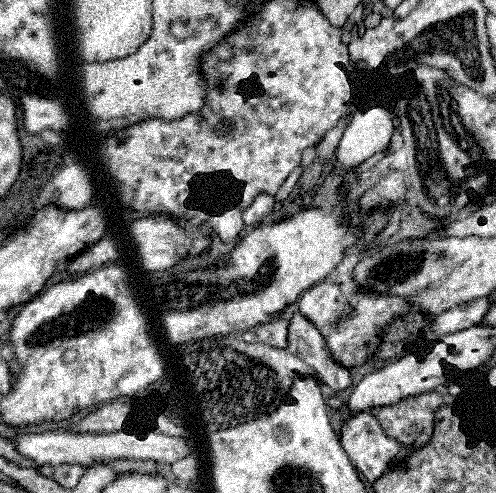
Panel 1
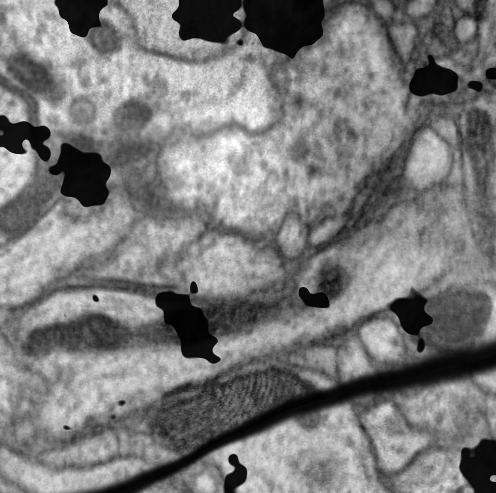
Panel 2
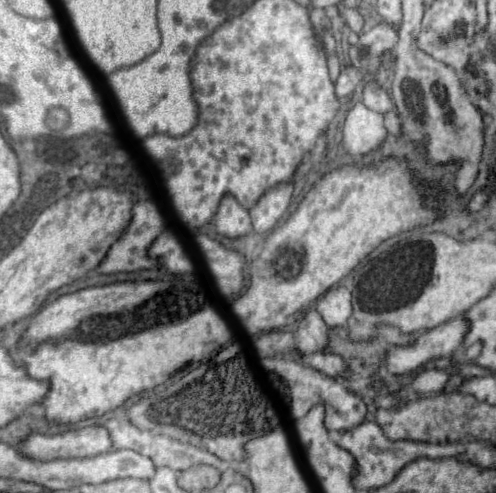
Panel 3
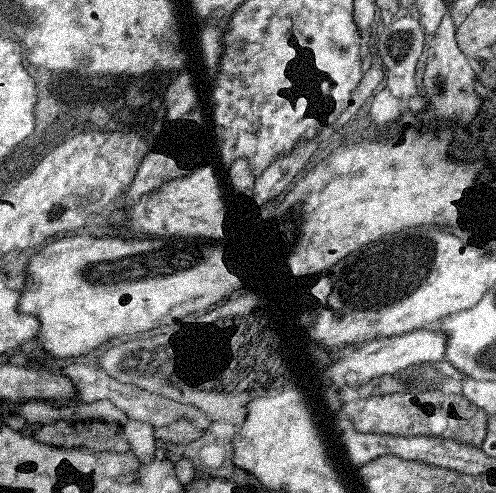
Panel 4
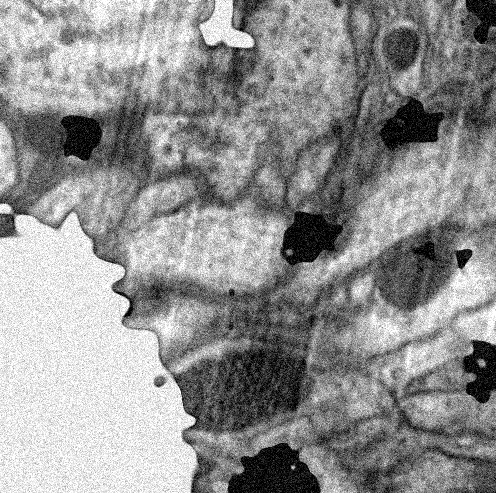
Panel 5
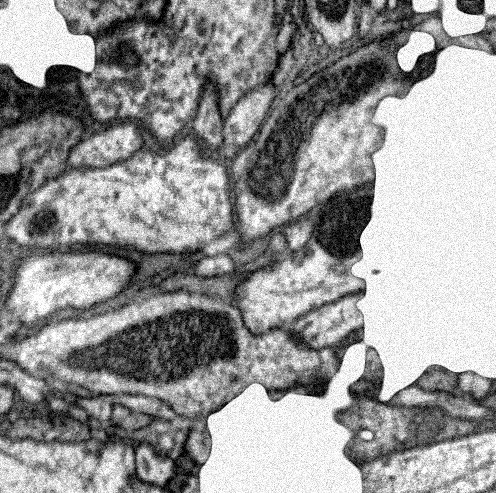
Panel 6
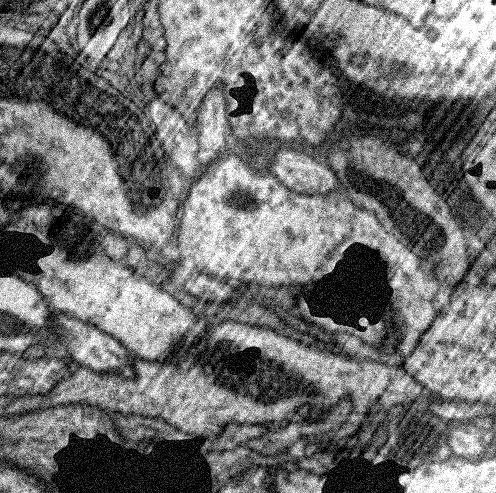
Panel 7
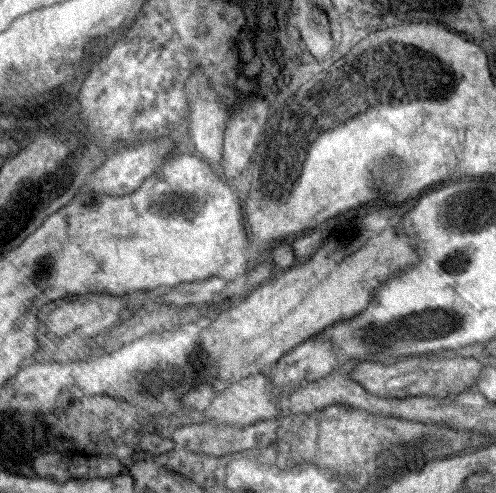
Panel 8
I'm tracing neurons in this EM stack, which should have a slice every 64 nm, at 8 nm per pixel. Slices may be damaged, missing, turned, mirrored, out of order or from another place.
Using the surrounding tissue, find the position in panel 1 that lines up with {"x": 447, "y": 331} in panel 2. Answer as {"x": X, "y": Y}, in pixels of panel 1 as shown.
{"x": 390, "y": 275}

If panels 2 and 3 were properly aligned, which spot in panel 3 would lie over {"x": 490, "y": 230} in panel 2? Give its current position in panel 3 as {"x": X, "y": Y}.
{"x": 435, "y": 191}

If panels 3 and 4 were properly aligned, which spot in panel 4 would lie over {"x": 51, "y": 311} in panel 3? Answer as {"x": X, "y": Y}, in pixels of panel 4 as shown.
{"x": 46, "y": 251}

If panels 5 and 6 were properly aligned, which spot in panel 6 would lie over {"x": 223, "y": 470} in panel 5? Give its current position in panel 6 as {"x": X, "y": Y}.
{"x": 163, "y": 424}

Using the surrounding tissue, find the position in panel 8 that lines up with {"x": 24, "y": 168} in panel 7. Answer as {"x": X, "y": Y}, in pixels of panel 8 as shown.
{"x": 395, "y": 169}

